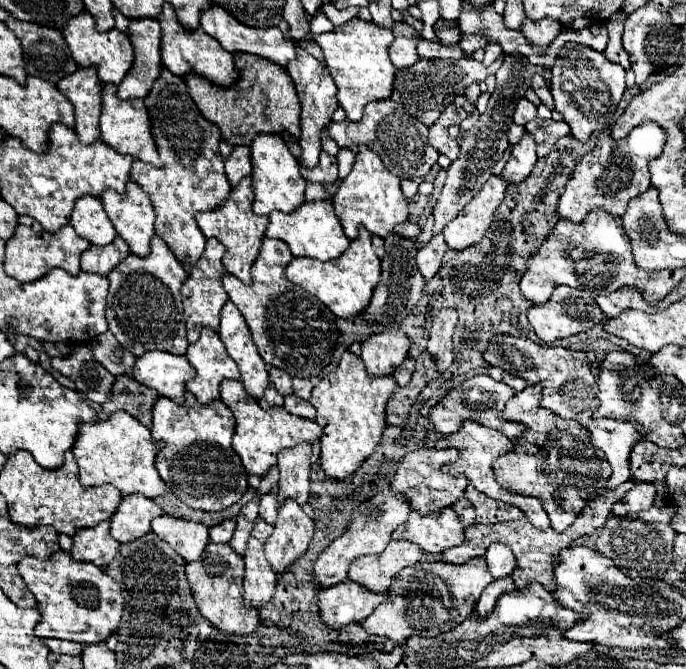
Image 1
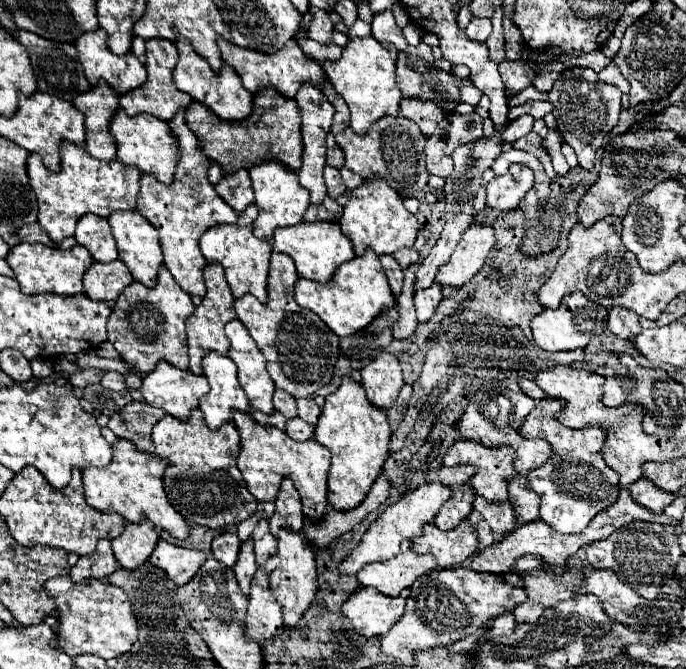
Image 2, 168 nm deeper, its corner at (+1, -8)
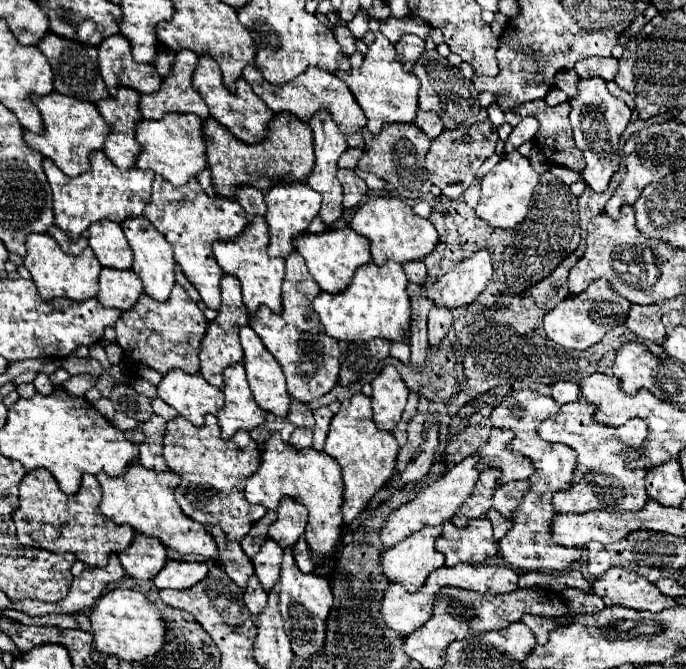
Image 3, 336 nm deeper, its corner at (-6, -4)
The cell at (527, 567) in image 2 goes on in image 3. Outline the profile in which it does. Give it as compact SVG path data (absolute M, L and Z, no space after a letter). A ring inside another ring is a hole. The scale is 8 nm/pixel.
M518 390L510 394L510 418L506 424L506 398L494 408L494 412L490 414L492 426L496 428L508 428L516 434L516 438L508 444L508 450L516 450L522 452L526 458L532 460L532 464L536 471L528 478L530 482L530 490L528 494L520 500L520 506L516 508L516 512L512 514L512 528L508 530L508 534L504 538L500 538L498 546L500 546L500 554L504 556L504 560L512 566L512 568L520 568L520 570L568 570L570 564L574 560L580 558L580 550L578 548L564 548L552 542L550 538L550 522L552 516L556 514L552 510L552 494L556 490L564 490L572 484L572 472L574 472L574 464L576 464L576 452L572 448L568 448L566 444L552 444L546 442L538 436L536 428L542 420L556 416L556 412L560 410L560 404L554 402L550 396L544 396L536 390Z

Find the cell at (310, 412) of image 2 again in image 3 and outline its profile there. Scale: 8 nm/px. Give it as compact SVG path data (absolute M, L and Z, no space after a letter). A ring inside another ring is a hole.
M320 406L314 410L314 420L316 420L316 428L314 428L314 448L316 450L324 450L324 440L328 434L328 424L330 424L332 412L328 406Z

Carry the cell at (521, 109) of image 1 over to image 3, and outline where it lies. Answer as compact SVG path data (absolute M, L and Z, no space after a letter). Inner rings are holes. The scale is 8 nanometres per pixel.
M526 116L510 134L510 138L506 140L506 152L512 152L516 150L520 144L524 142L530 142L534 136L536 136L536 130L538 130L538 120L534 116Z

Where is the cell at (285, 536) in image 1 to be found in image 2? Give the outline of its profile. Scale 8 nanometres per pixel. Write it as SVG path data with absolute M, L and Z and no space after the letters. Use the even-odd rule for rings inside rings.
M281 530L279 532L279 542L277 542L277 556L281 558L279 568L269 576L271 582L271 590L277 598L277 602L281 604L283 610L283 622L287 628L295 628L301 614L305 610L309 610L309 606L313 604L315 592L319 590L319 582L317 582L317 566L315 566L315 552L313 548L305 542L305 538L299 532L293 530Z

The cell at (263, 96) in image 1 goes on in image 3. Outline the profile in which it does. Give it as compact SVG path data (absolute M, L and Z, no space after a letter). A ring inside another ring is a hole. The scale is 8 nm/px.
M290 112L274 114L268 126L268 136L256 144L244 144L212 116L204 120L202 130L206 142L208 168L212 172L212 184L220 196L232 198L234 188L240 184L250 184L256 186L258 190L268 190L270 186L274 186L272 180L296 182L306 180L306 176L312 172L314 166L312 130L306 122L302 122L298 116L292 116Z

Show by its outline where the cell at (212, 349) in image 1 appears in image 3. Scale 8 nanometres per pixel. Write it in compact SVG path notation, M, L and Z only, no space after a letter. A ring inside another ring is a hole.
M232 364L224 370L222 392L226 400L224 406L218 410L216 418L222 428L224 440L232 438L236 430L252 430L264 422L266 412L260 410L260 406L252 398L242 364Z

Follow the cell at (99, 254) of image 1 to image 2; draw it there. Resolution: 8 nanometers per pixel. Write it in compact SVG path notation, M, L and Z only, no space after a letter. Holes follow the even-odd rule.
M121 260L115 262L93 262L93 266L87 270L83 278L85 294L91 300L101 300L101 302L115 302L129 284L133 282L127 266Z

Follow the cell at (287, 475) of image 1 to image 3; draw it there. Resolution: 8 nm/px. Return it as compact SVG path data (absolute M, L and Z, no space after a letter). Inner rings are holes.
M284 496L278 506L278 520L270 526L268 536L276 540L282 548L294 546L298 538L304 534L306 522L308 522L308 510L302 502L292 500L290 496Z

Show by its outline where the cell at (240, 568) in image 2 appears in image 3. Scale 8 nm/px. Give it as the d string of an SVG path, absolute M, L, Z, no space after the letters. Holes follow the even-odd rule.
M252 574L248 578L248 586L244 590L244 602L248 606L248 610L252 612L252 616L256 616L262 608L264 608L264 602L266 602L266 590L262 588L262 584L258 582L258 578Z

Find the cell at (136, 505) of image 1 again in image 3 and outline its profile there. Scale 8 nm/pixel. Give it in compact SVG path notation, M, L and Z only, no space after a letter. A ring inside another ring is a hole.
M136 534L126 550L120 552L120 564L126 574L138 580L154 578L166 562L166 546L158 538Z

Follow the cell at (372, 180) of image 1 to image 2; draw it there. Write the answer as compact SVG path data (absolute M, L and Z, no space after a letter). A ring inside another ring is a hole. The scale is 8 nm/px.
M377 178L375 182L363 182L363 186L351 190L351 196L343 208L343 216L339 220L343 234L353 242L357 256L363 256L365 250L373 250L377 256L393 254L401 248L411 248L421 224L417 218L403 206L399 194L387 186L385 180Z

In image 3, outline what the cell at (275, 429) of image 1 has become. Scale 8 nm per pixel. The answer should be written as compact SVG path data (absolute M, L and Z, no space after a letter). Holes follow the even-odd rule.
M272 432L270 438L262 444L258 470L246 480L246 498L248 502L262 504L270 510L278 508L282 496L300 500L308 508L308 523L304 535L310 544L310 556L328 566L326 560L332 558L332 552L340 542L340 526L344 524L340 510L342 488L342 470L332 456L316 448L296 450L294 446L286 444L278 432Z

